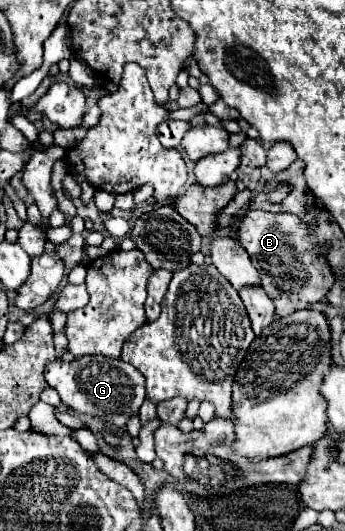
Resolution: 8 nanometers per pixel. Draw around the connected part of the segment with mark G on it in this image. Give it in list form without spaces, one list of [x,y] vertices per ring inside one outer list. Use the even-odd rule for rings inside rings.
[[[88,355],[74,359],[72,363],[64,363],[56,359],[46,365],[46,383],[58,391],[64,405],[80,415],[88,415],[106,423],[116,431],[126,429],[132,415],[138,415],[144,403],[144,379],[142,375],[130,367],[130,363],[122,363],[120,359],[102,359],[102,355]]]

